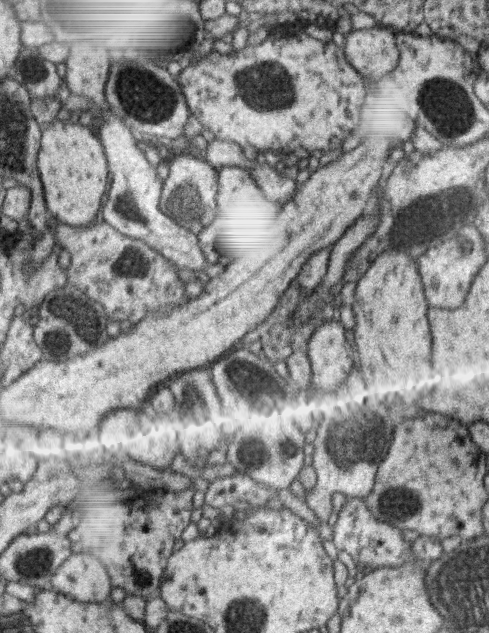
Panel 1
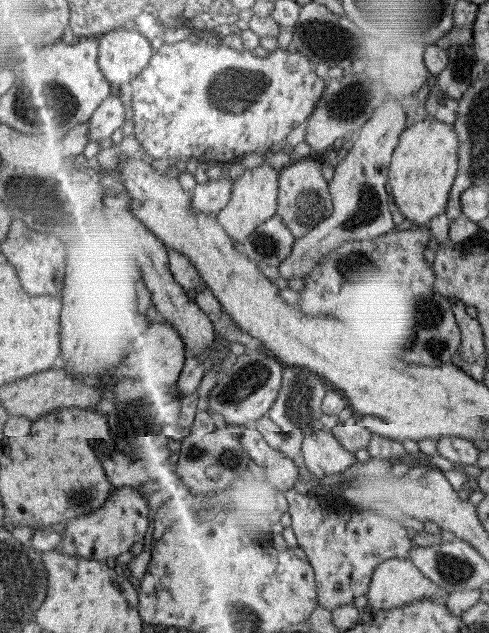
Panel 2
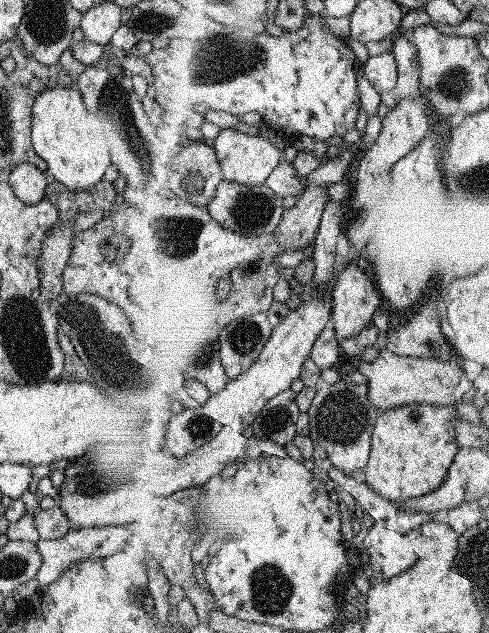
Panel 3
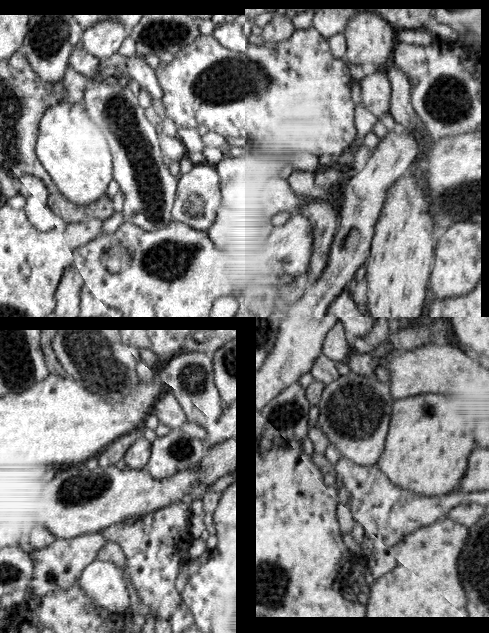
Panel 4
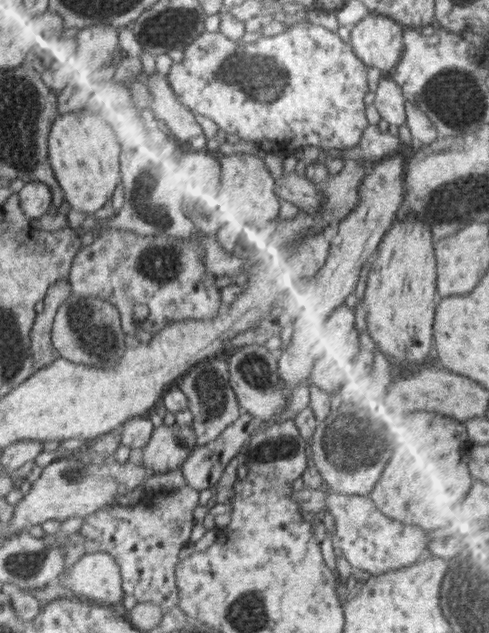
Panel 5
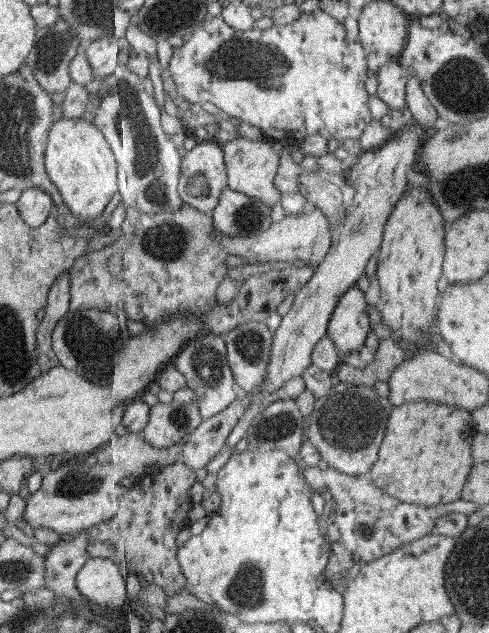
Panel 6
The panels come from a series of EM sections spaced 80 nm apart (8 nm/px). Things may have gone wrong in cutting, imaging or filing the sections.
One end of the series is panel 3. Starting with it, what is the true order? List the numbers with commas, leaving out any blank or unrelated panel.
3, 4, 6, 5, 2, 1

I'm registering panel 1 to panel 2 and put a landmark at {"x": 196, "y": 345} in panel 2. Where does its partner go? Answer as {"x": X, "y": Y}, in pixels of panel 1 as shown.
{"x": 300, "y": 339}

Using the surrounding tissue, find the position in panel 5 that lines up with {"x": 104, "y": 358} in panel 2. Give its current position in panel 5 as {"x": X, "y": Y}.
{"x": 389, "y": 362}

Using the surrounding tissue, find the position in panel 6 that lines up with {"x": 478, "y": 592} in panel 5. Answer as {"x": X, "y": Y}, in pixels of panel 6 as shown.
{"x": 472, "y": 573}

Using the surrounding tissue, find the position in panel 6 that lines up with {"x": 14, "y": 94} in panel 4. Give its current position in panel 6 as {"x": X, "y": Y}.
{"x": 22, "y": 102}

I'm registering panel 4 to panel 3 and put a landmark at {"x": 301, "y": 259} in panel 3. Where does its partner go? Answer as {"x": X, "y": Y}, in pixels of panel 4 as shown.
{"x": 296, "y": 275}

